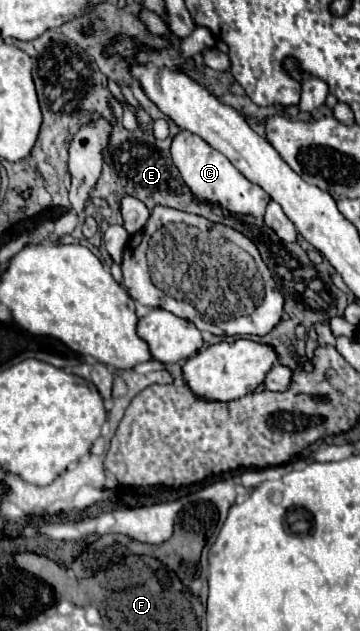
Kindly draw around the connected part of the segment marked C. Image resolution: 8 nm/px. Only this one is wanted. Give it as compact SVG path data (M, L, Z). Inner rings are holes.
M181 130L173 137L170 151L172 160L194 199L198 199L200 203L220 205L222 209L236 215L264 217L270 195L260 185L248 181L220 151L212 149L204 139L190 131Z

